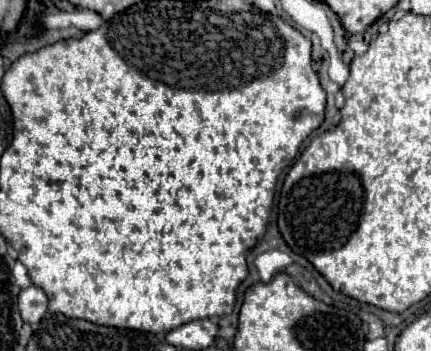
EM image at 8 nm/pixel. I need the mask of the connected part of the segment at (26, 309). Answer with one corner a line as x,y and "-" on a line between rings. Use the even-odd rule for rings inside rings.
30,285
30,287
20,291
18,309
20,309
20,317
26,323
36,323
44,317
46,309
48,309
48,297
40,287

